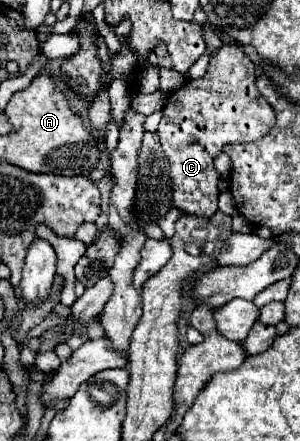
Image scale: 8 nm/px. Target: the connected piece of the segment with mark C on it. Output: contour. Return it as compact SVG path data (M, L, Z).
M224 42L220 50L212 56L206 74L200 80L190 80L176 92L172 92L166 100L166 106L162 108L162 120L158 124L158 138L164 150L164 156L170 164L170 182L172 182L172 202L176 208L180 208L186 214L194 216L206 216L210 218L218 210L218 172L214 170L214 158L222 152L224 144L228 142L248 142L250 130L252 140L258 140L270 132L274 126L274 110L270 104L262 98L262 94L256 88L256 66L252 60L244 54L244 50L238 44Z

